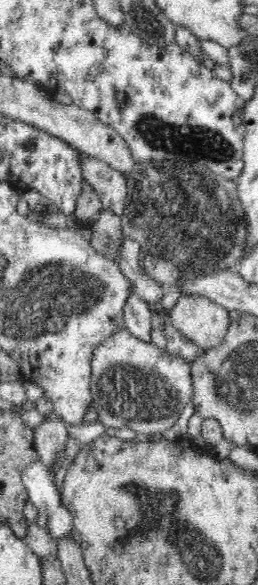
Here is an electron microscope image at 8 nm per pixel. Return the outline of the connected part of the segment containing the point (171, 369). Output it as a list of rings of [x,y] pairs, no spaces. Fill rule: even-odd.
[[[123,328],[120,332],[114,333],[112,336],[107,337],[101,345],[98,345],[97,349],[93,352],[93,356],[90,358],[91,404],[97,409],[97,416],[101,422],[104,423],[104,426],[118,429],[132,428],[135,431],[135,434],[144,433],[147,439],[150,439],[151,435],[160,434],[171,428],[178,420],[180,412],[183,408],[185,408],[185,405],[190,403],[190,392],[193,389],[192,386],[190,386],[190,378],[192,376],[191,368],[191,363],[185,362],[185,359],[170,357],[166,350],[161,350],[161,348],[157,348],[153,343],[150,344],[149,342],[144,342],[143,340],[132,336],[126,328]]]

